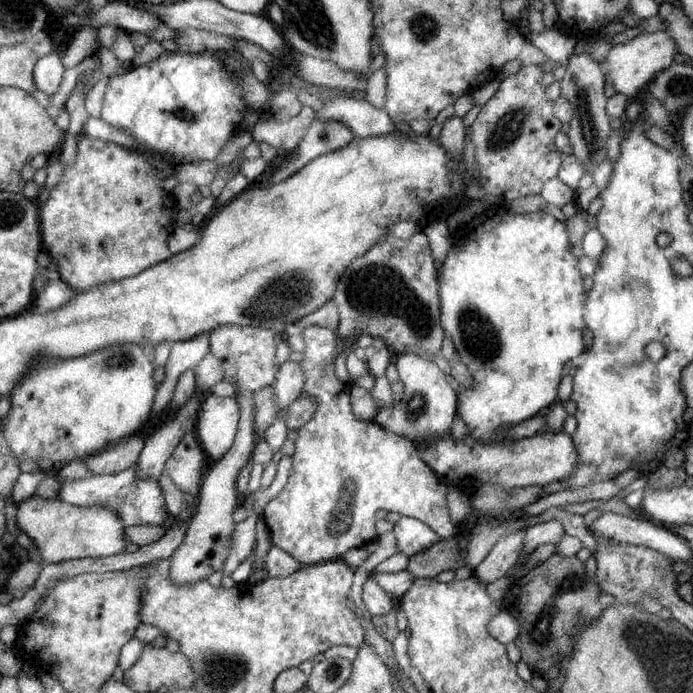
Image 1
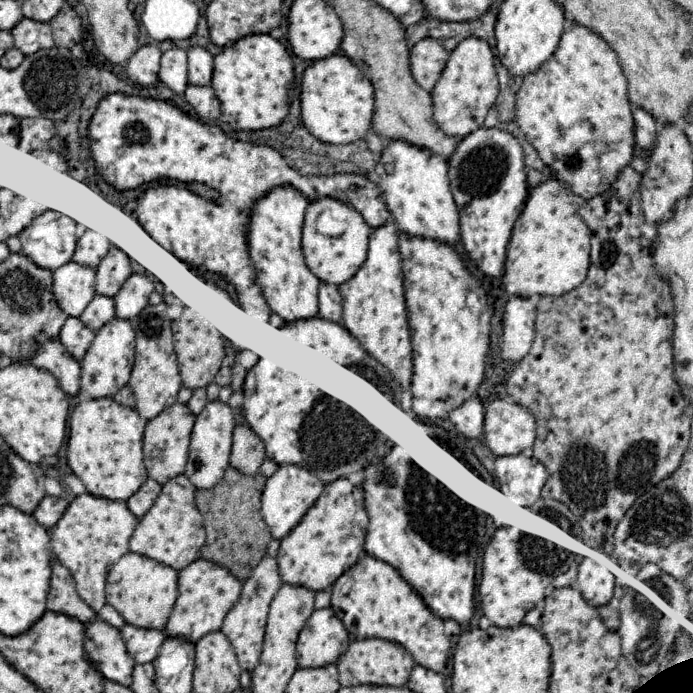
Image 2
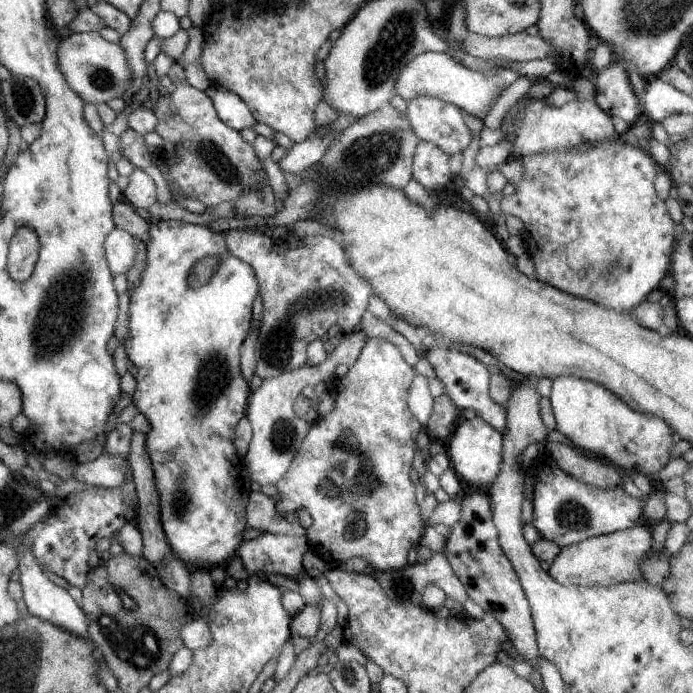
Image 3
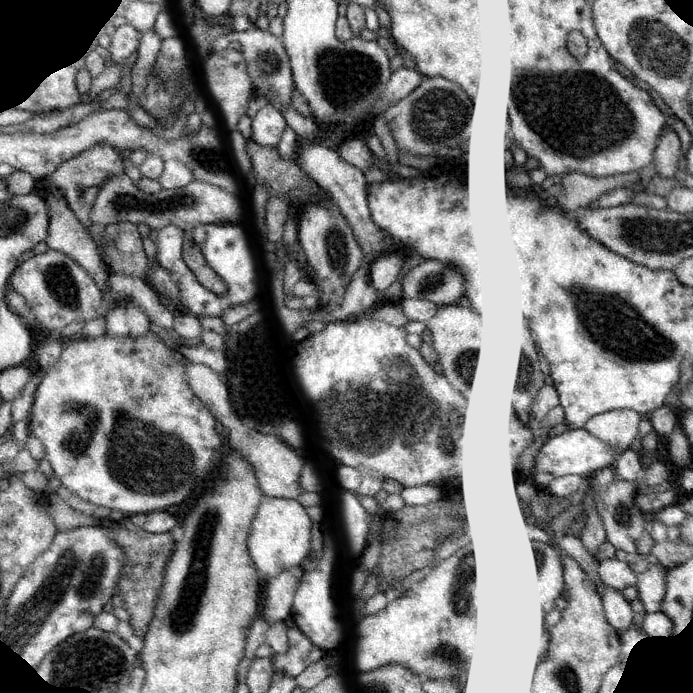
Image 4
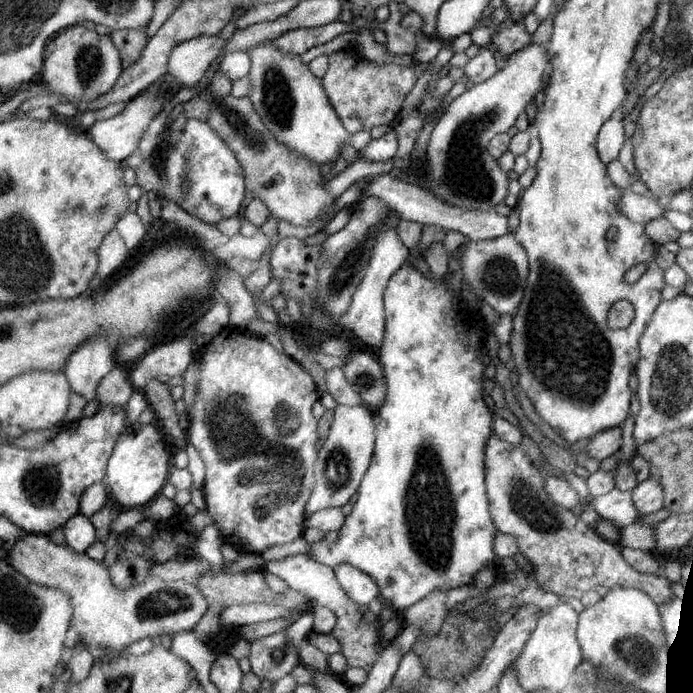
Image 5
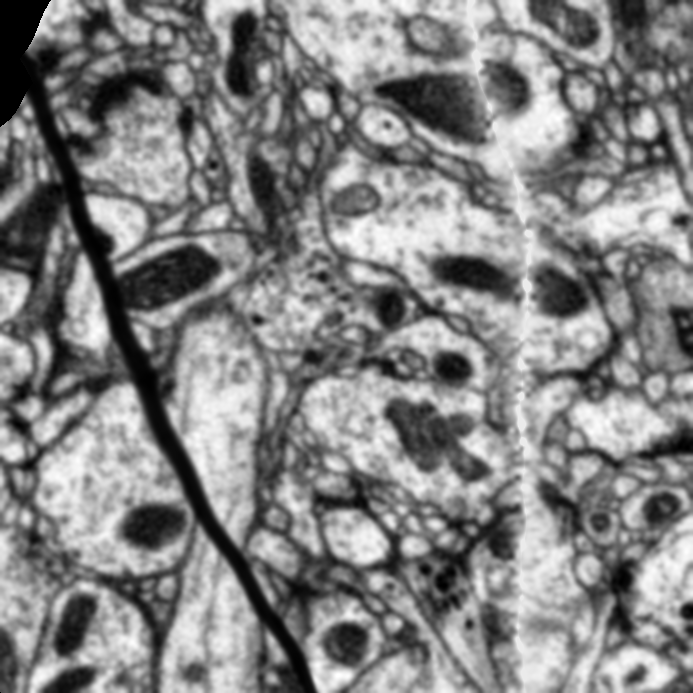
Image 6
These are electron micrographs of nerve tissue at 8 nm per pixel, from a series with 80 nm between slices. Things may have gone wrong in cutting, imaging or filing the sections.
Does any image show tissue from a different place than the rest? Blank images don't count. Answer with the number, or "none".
2

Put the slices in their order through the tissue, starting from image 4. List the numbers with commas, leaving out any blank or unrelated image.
4, 5, 6, 3, 1

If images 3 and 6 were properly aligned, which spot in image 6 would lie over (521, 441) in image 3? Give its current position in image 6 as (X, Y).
(315, 562)

